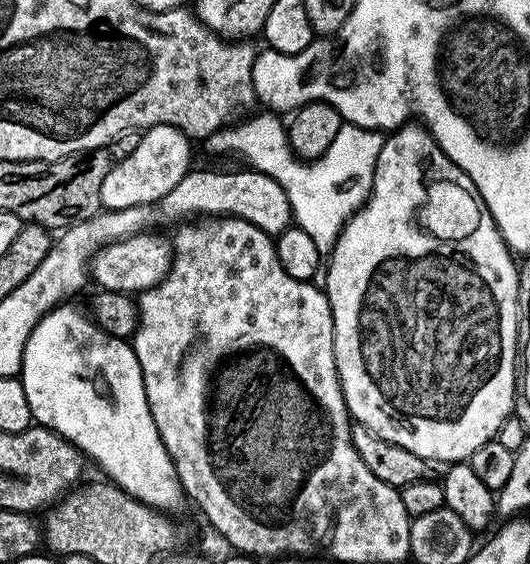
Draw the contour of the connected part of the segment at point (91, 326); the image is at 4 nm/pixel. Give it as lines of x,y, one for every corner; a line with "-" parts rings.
68,302
61,303
59,306
53,308
51,312
44,315
38,322
38,326
34,326
34,330
26,342
24,361
20,367
18,378
26,390
26,402
30,402
33,421
37,425
52,429
52,431
57,432
62,438
66,438
78,451
83,452
91,463
93,460
108,475
105,477
111,483
117,484
123,492
130,494
134,499
142,501
143,504
149,504
151,508
159,508
161,510
172,510
168,508
178,507
180,503
185,503
186,500
184,487
180,485
180,479
176,473
174,462
170,458
170,454
158,434
158,426
154,426
154,418
150,414
150,406
148,405
146,390
142,382
142,370
138,366
138,358
134,354
131,343
128,340
119,340
117,336
106,334
96,324
95,319
91,315
83,316
78,309
71,308
70,305
71,303

